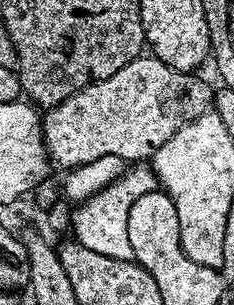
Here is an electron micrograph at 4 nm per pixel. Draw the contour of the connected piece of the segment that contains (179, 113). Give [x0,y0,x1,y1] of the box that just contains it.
[42,54,213,170]

